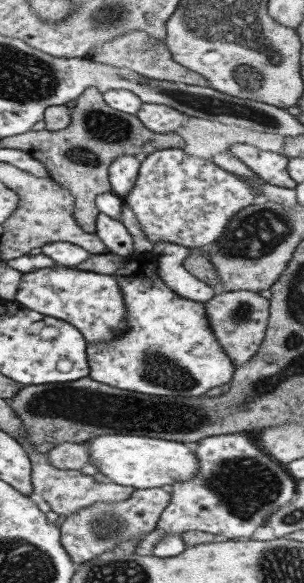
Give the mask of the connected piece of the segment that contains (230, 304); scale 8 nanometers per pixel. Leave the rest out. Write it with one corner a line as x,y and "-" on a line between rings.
229,290
215,292
213,297
203,302
203,307
205,307
205,317
209,321
213,337
221,347
221,352
233,361
233,365
243,365
253,357
263,341
269,317
269,301
258,292

